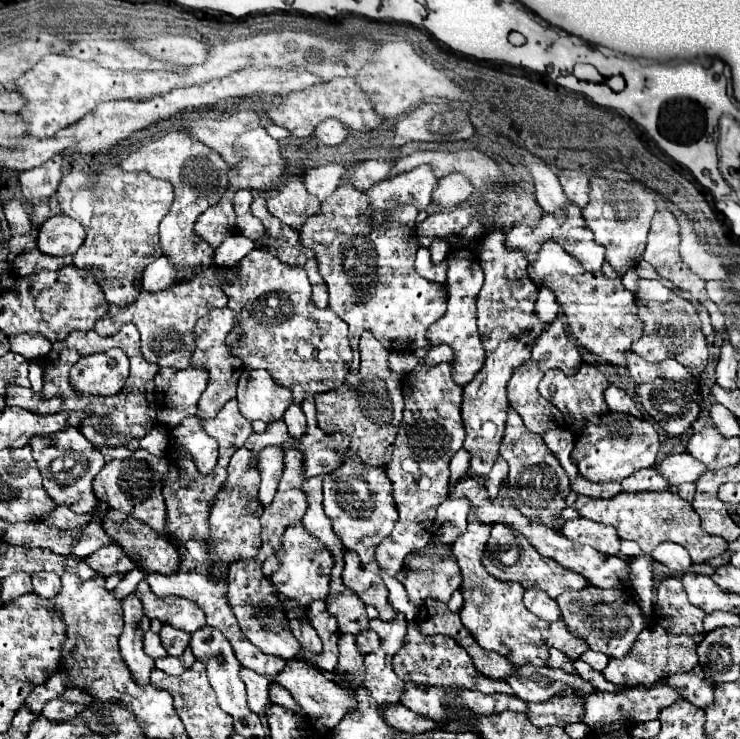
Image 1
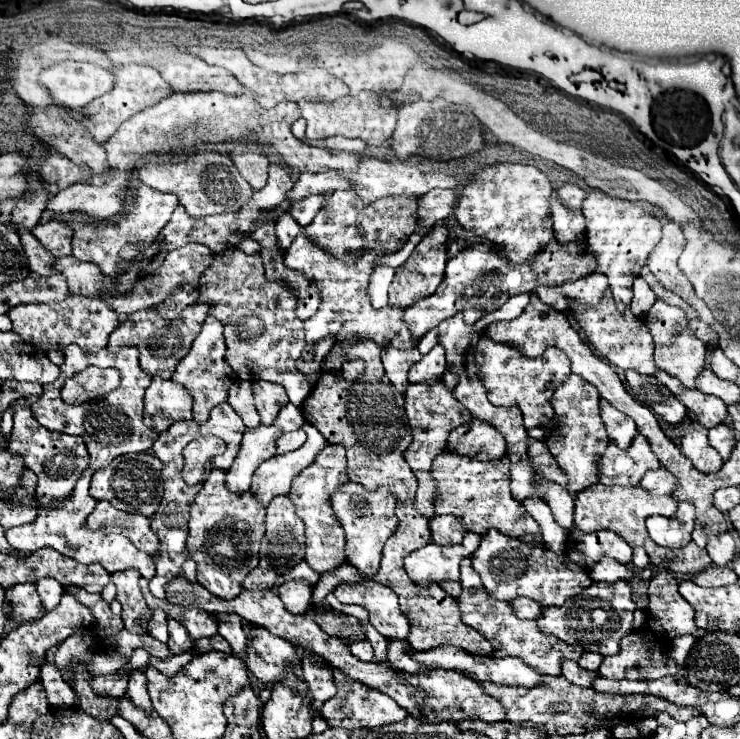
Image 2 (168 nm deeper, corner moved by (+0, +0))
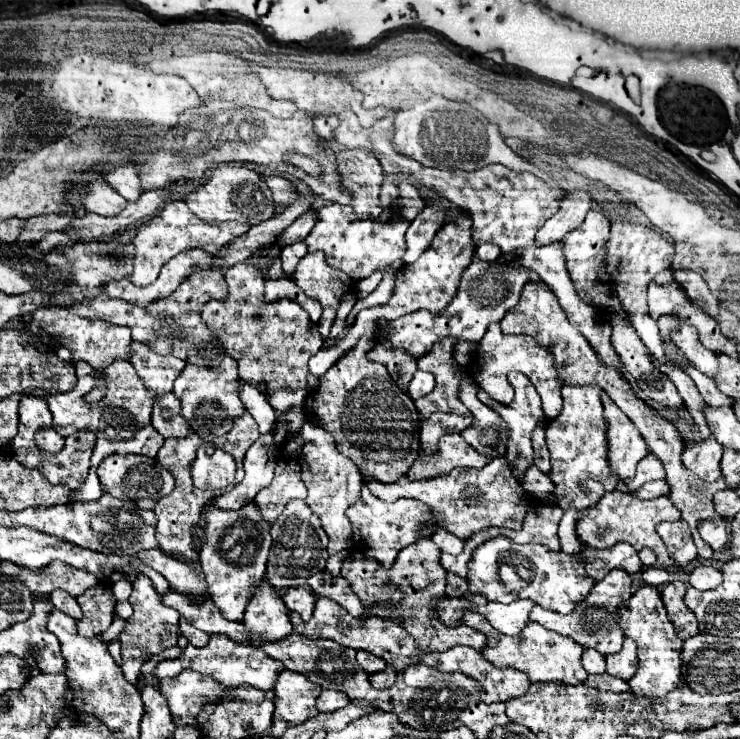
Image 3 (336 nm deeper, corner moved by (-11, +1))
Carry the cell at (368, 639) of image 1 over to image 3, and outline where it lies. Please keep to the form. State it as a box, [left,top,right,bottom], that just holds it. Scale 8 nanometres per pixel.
[358,651,386,673]

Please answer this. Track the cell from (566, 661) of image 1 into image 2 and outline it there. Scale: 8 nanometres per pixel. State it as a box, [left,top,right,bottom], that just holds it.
[561,658,599,688]

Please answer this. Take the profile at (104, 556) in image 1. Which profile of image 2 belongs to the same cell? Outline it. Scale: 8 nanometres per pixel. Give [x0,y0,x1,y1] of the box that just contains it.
[111,568,153,632]

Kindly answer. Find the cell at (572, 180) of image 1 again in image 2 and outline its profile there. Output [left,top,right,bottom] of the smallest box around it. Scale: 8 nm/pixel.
[557,184,587,210]

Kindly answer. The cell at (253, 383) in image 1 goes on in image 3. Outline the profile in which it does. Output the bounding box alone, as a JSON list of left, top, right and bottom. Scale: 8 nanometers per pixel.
[268,389,308,413]

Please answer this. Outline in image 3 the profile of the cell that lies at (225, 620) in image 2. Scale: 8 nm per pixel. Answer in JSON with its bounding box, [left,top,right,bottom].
[200,503,270,621]

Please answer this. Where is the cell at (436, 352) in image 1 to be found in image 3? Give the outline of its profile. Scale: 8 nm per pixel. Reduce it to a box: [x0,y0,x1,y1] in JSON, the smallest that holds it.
[408,371,434,401]

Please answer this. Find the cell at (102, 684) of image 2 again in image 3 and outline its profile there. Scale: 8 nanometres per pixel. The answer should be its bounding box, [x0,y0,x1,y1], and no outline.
[156,635,284,691]

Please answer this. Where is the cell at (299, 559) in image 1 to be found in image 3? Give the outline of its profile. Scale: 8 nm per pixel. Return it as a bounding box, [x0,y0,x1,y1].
[284,587,316,621]

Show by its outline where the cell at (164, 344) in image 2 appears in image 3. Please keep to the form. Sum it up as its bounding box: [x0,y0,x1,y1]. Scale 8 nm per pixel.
[130,341,186,397]

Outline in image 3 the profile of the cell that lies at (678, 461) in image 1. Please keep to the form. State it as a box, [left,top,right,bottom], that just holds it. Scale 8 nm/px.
[632,481,668,499]

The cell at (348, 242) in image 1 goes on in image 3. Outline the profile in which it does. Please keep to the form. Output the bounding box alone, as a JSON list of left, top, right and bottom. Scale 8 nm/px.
[292,253,356,309]

